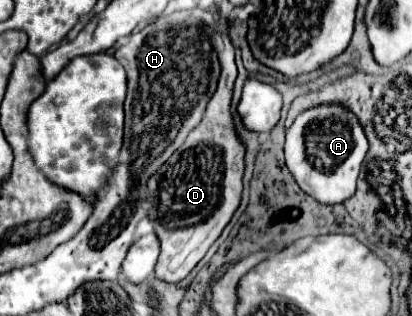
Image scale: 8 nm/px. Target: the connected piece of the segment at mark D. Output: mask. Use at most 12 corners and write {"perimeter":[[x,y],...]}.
{"perimeter":[[231,41],[203,121],[147,179],[171,283],[241,201],[245,149],[229,111]]}

